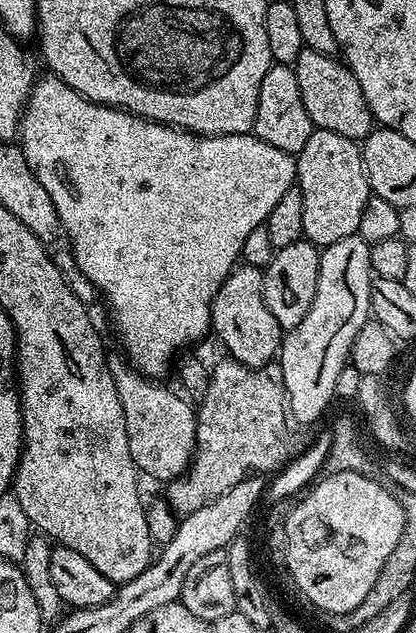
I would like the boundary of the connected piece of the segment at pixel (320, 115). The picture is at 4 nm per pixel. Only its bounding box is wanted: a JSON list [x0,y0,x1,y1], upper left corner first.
[293,48,373,142]

